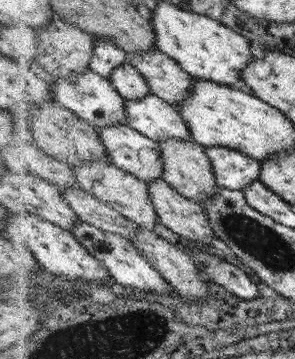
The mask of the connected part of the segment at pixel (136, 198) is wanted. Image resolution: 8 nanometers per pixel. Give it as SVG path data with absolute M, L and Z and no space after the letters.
M111 161L86 162L76 168L78 185L98 196L112 209L116 209L125 217L140 226L152 227L161 223L159 212L156 211L149 183L139 179L138 176L118 167Z

